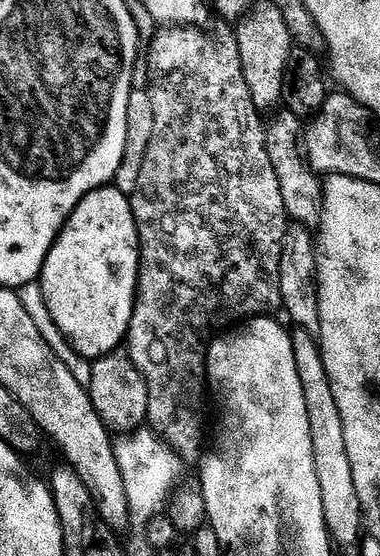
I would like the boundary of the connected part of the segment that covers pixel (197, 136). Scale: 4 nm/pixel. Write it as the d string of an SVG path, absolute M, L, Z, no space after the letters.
M218 24L211 38L206 36L199 26L170 26L159 30L162 31L150 42L150 55L147 58L145 55L144 58L144 66L146 62L147 68L150 69L146 78L150 81L150 118L154 123L150 126L150 143L146 146L146 155L142 158L138 179L134 182L134 194L132 190L129 195L130 207L138 229L140 277L138 294L134 297L132 324L125 336L124 346L132 364L136 364L140 376L144 376L144 384L148 388L146 422L149 429L163 440L175 440L174 438L198 438L202 434L202 414L198 409L202 406L202 390L204 394L208 339L225 331L231 324L241 323L247 318L274 316L283 309L281 286L278 281L281 276L282 242L288 237L288 215L284 208L284 196L280 196L280 180L276 180L276 168L272 168L272 160L268 160L264 118L252 101L252 92L248 92L248 84L244 80L240 64L238 39L232 33L231 27Z

